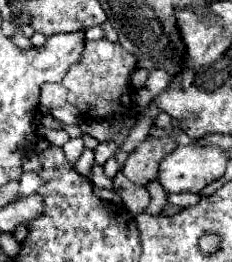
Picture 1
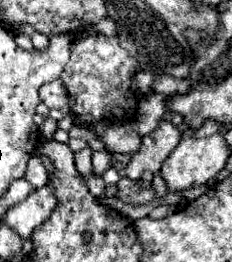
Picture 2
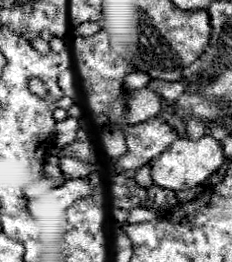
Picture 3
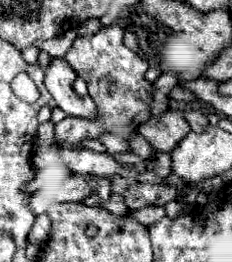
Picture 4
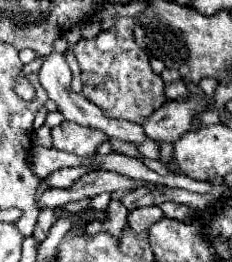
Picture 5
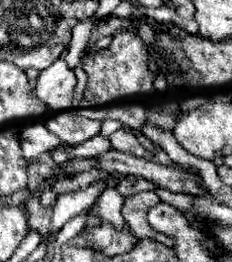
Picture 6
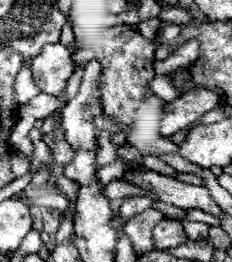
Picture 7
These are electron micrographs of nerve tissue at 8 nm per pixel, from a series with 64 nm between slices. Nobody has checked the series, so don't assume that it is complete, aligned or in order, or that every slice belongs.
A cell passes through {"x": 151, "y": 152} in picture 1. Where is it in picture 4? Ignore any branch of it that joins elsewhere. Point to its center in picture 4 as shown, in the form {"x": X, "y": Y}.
{"x": 164, "y": 131}

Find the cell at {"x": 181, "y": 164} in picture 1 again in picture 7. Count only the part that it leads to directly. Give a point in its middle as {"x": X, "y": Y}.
{"x": 228, "y": 142}

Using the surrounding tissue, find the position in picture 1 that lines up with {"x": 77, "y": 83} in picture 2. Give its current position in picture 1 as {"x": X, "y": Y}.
{"x": 81, "y": 84}

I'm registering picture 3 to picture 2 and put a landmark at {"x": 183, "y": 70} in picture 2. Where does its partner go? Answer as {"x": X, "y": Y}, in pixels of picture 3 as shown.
{"x": 170, "y": 72}

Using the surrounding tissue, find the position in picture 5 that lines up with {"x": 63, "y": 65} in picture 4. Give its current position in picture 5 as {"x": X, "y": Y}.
{"x": 63, "y": 66}

